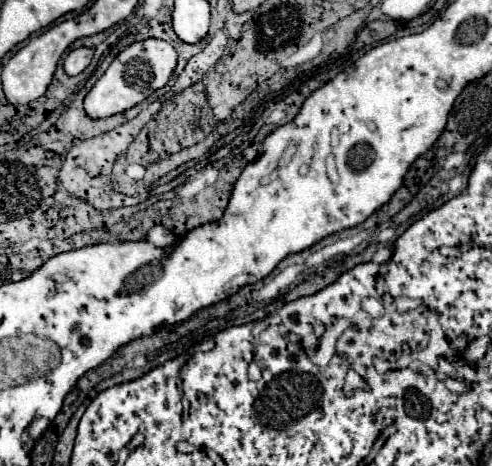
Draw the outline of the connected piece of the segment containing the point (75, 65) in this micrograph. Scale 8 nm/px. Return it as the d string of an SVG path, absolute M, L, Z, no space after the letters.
M77 48L77 50L71 50L67 54L67 58L63 60L63 68L67 72L67 76L77 76L81 74L89 62L93 58L93 50L91 48Z

